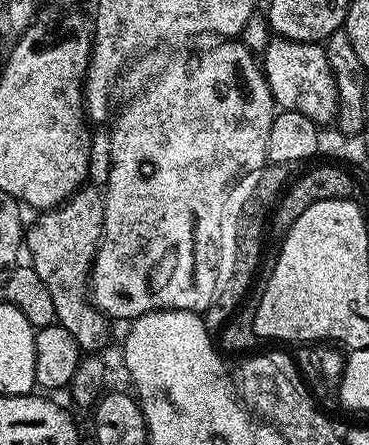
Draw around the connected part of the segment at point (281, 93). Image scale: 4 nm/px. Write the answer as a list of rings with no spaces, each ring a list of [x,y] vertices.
[[[276,37],[262,52],[262,68],[272,97],[280,109],[298,111],[298,115],[306,115],[306,119],[315,121],[321,127],[335,122],[338,87],[334,83],[330,59],[326,59],[323,44]]]

